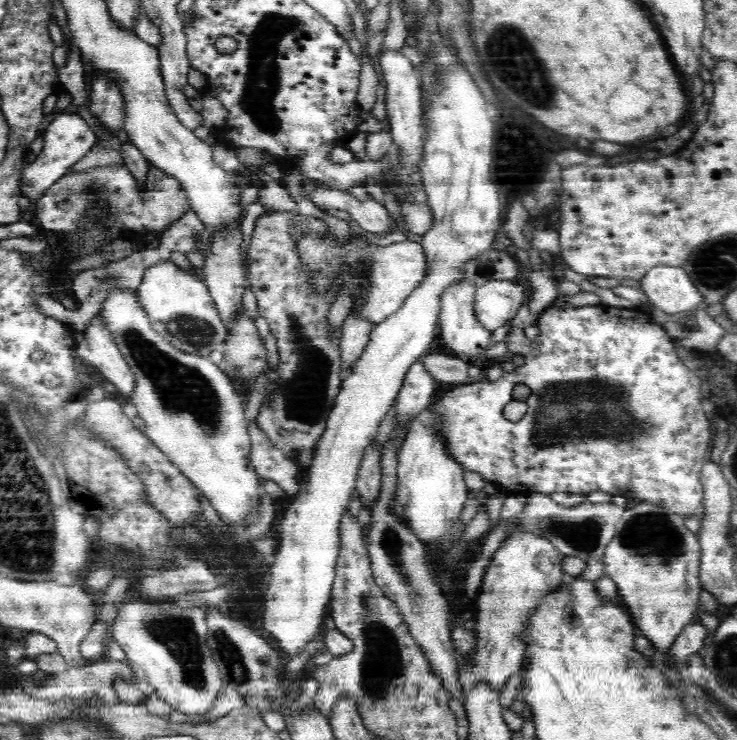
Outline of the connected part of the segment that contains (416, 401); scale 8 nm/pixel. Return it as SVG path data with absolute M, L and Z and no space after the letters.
M420 361L410 368L395 403L397 420L395 428L406 424L410 418L414 418L430 406L432 396L436 392L436 383Z

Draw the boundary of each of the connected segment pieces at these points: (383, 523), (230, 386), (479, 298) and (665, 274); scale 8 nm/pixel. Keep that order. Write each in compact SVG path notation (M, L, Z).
M390 437L383 446L381 491L379 499L371 507L370 532L366 532L365 542L370 552L371 569L374 580L386 597L390 598L404 617L412 638L416 641L420 651L424 651L424 658L428 659L428 666L432 667L432 674L440 679L448 696L463 698L463 685L459 679L459 661L454 656L455 646L452 632L448 628L450 617L448 601L444 598L440 587L430 576L431 569L426 564L424 543L416 538L414 531L409 530L404 520L396 518L389 510L393 500L393 489L396 488L396 475L399 464L398 450L394 439Z
M111 287L100 309L100 314L108 322L108 329L116 333L120 353L124 356L136 377L130 401L136 405L138 417L144 420L147 437L169 458L184 476L191 480L200 492L208 498L210 506L224 520L238 524L244 516L254 516L256 506L263 493L263 485L251 465L251 438L244 420L246 401L222 366L214 364L209 357L182 353L158 336L148 322L148 315L140 307L136 291L130 295L130 288Z
M488 280L477 287L473 304L476 320L488 332L494 332L506 320L512 320L518 307L528 298L528 290L512 280Z
M655 266L640 280L640 286L650 303L678 317L687 316L704 301L684 267Z

